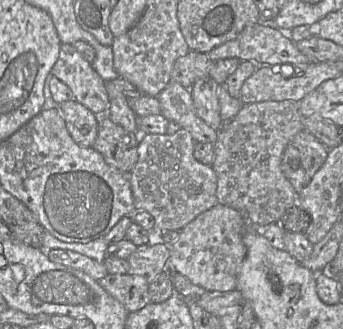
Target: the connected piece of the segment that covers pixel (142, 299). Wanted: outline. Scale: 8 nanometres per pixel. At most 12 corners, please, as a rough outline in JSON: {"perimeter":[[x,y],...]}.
{"perimeter":[[107,274],[100,286],[131,313],[149,304],[149,282]]}

